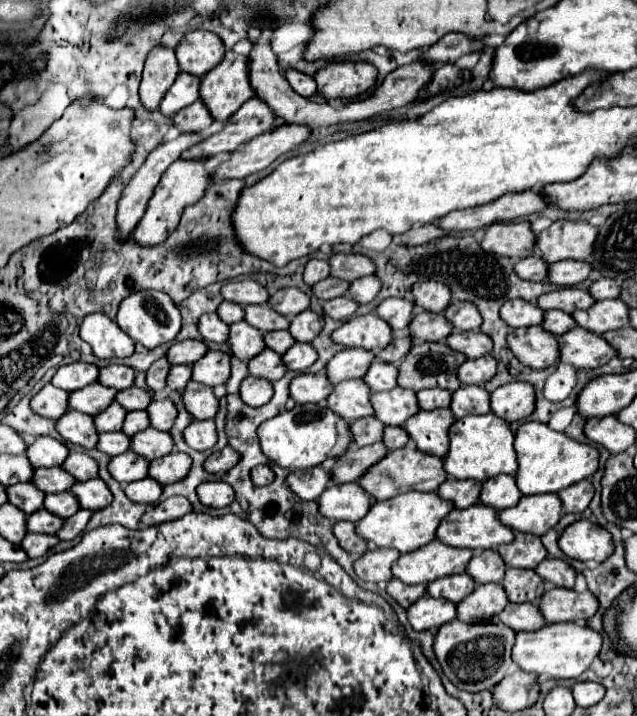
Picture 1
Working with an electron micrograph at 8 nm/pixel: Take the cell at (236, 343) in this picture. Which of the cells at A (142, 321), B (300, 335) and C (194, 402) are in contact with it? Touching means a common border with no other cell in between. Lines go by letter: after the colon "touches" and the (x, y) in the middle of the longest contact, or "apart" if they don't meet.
A: apart
B: apart
C: apart

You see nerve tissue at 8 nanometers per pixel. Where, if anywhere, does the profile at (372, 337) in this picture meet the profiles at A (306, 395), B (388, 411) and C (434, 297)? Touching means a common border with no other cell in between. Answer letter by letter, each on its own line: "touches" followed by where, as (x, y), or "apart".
A: apart
B: apart
C: apart

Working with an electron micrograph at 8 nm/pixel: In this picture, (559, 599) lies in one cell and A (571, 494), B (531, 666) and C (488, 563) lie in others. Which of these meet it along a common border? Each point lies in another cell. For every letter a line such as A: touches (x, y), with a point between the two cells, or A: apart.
A: apart
B: touches (566, 621)
C: apart

